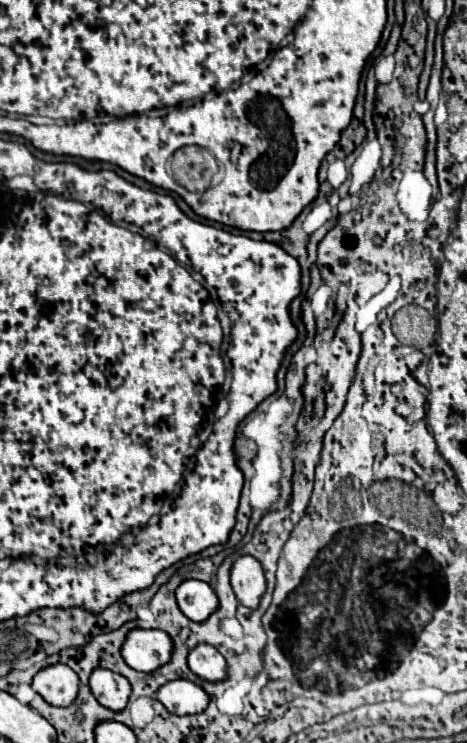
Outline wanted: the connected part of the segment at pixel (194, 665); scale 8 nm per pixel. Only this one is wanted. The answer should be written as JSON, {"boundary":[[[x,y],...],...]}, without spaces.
{"boundary":[[[200,643],[188,653],[188,667],[206,681],[226,679],[226,661],[218,649],[208,643]]]}

